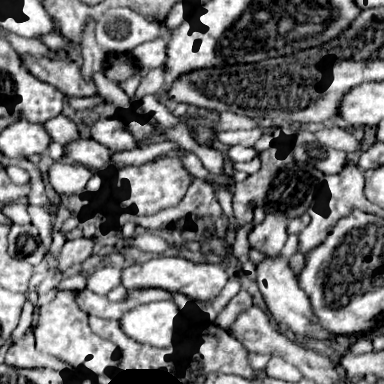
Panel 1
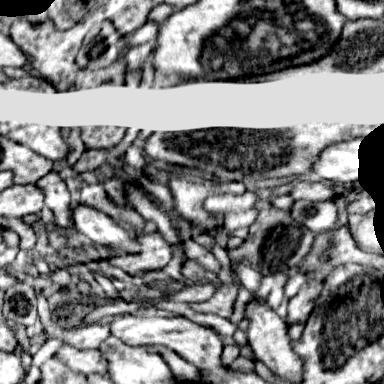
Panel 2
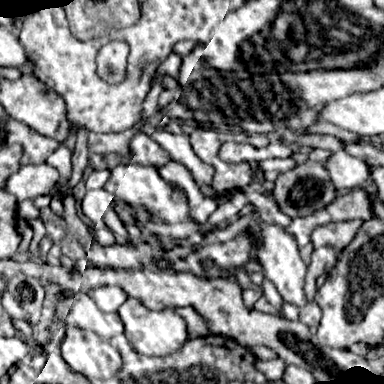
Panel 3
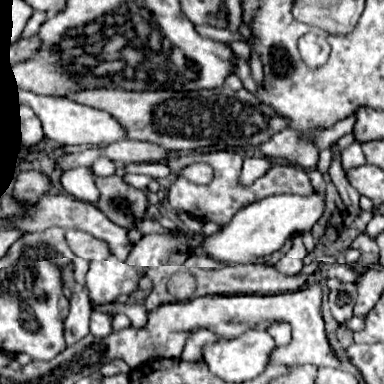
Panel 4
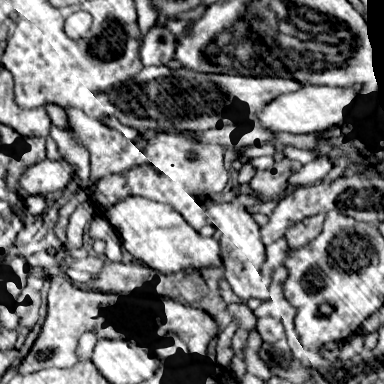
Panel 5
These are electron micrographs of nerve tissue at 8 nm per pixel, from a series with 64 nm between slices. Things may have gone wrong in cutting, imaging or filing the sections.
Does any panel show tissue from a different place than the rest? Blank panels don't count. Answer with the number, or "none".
none

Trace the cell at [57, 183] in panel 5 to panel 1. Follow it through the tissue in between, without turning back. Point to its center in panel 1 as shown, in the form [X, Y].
[27, 138]

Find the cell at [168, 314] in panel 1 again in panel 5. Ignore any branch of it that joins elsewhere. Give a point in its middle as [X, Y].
[121, 363]

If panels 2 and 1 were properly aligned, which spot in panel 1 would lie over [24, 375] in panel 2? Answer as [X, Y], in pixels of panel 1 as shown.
[27, 315]

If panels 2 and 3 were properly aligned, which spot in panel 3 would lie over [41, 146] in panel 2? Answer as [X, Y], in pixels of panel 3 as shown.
[52, 125]

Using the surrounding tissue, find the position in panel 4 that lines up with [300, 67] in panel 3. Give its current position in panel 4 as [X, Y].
[136, 82]

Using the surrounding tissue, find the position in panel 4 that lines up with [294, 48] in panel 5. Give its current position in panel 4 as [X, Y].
[101, 64]

